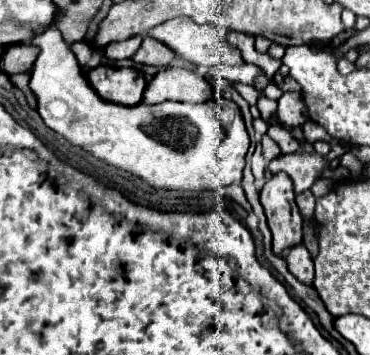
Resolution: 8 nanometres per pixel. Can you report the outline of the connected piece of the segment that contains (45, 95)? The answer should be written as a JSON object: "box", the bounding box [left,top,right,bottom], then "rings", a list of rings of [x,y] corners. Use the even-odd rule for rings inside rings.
{"box":[28,26,250,192],"rings":[[[48,26],[30,44],[40,48],[28,82],[38,102],[36,110],[44,124],[70,144],[84,148],[100,162],[138,176],[152,188],[202,192],[240,184],[250,138],[240,108],[232,100],[214,96],[202,104],[166,102],[158,106],[144,102],[136,106],[102,102],[86,82],[76,56],[58,36],[56,28]]]}

